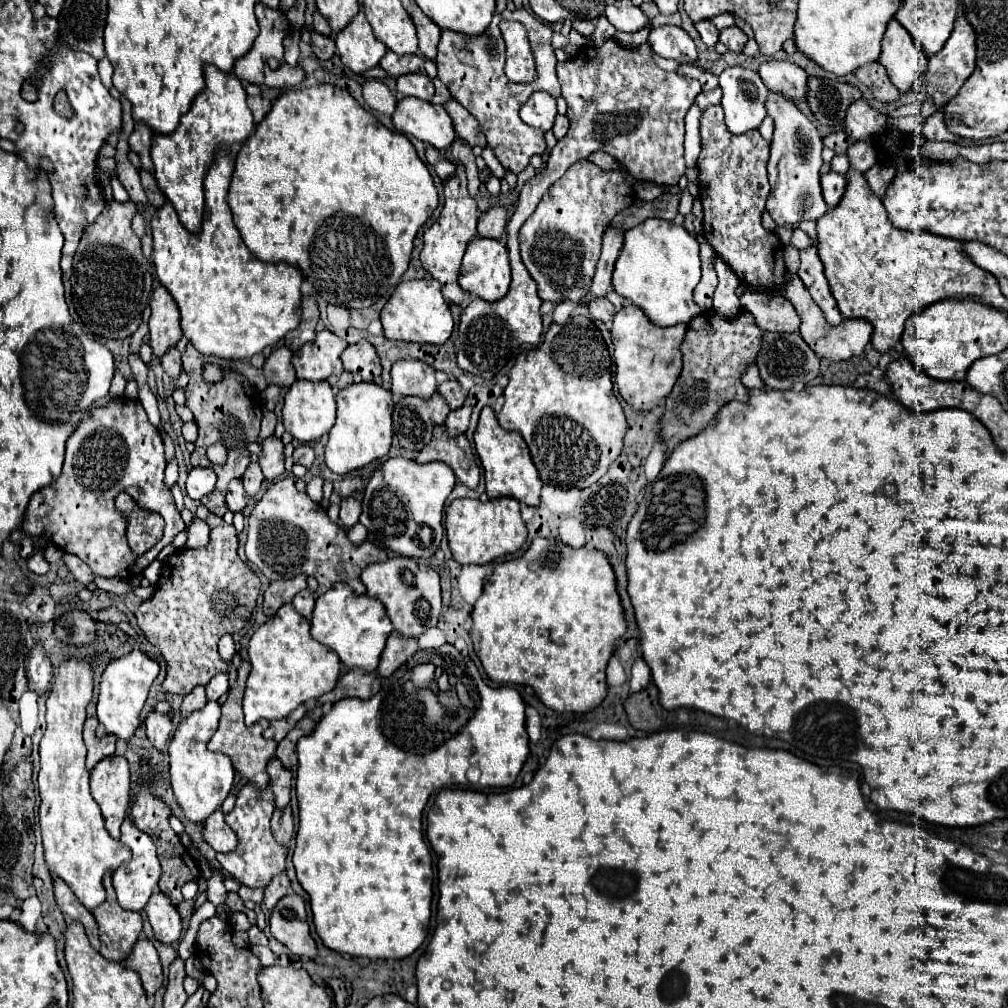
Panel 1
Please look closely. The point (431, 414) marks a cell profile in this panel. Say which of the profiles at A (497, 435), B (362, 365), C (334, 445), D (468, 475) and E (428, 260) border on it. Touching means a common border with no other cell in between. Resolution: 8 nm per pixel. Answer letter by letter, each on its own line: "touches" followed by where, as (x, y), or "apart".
A: apart
B: apart
C: touches (392, 420)
D: touches (426, 444)
E: apart

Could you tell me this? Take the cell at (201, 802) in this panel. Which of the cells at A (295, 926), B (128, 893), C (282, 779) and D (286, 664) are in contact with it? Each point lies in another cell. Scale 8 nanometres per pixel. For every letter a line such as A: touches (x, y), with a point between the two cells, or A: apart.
A: apart
B: apart
C: apart
D: apart

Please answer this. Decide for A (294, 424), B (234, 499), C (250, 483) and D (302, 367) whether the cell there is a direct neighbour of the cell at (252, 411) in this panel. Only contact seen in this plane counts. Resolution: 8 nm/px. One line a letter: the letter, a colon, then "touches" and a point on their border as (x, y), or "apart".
A: apart
B: touches (227, 489)
C: touches (247, 466)
D: apart

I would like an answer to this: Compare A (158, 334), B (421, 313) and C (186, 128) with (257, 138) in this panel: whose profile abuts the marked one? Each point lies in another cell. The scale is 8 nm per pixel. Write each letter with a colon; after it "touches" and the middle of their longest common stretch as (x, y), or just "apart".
A: apart
B: touches (395, 287)
C: touches (249, 135)

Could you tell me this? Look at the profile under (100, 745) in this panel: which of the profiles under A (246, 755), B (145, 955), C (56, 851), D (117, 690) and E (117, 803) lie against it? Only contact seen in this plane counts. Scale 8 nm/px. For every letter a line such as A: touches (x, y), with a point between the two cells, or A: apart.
A: apart
B: apart
C: touches (85, 744)
D: touches (97, 727)
E: touches (101, 760)

